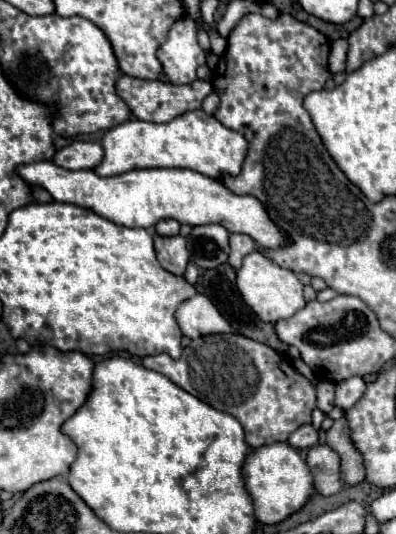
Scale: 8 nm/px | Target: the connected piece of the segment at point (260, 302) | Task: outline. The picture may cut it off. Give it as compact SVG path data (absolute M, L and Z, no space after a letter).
M254 251L244 257L238 277L236 277L236 287L242 295L242 299L246 301L246 305L266 323L276 323L280 319L292 317L296 311L300 311L306 305L306 301L302 297L302 283L298 281L296 273L274 265L260 251Z

